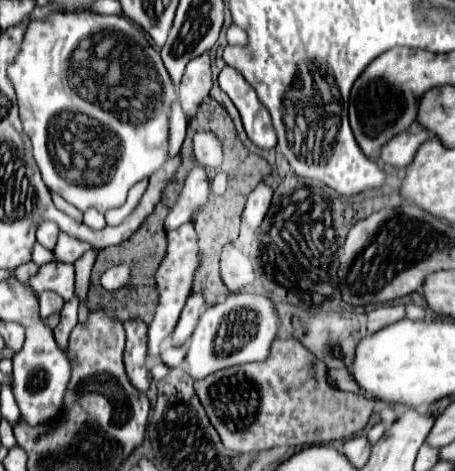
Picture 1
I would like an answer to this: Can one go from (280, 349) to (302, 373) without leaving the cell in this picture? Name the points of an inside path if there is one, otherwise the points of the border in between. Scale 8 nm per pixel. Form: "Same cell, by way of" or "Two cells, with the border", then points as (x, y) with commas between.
Same cell, by way of (301, 374)

